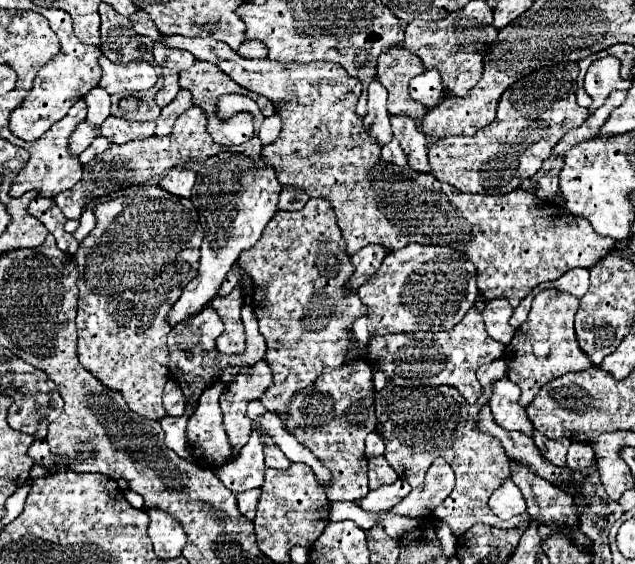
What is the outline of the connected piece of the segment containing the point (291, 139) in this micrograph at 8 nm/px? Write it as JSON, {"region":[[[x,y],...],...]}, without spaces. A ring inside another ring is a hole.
{"region":[[[174,34],[164,36],[162,40],[172,48],[192,52],[198,60],[216,64],[242,88],[274,102],[276,114],[284,124],[280,136],[272,144],[264,146],[262,156],[268,166],[278,170],[278,180],[284,186],[298,186],[300,190],[306,190],[308,196],[324,196],[332,202],[348,254],[354,254],[368,244],[380,244],[390,252],[400,250],[410,242],[450,246],[460,254],[466,254],[466,258],[470,258],[470,262],[476,266],[476,280],[484,298],[506,296],[510,306],[516,308],[534,286],[556,280],[564,272],[578,266],[592,268],[608,250],[614,248],[614,240],[596,234],[588,220],[568,214],[564,208],[540,200],[522,188],[502,196],[462,194],[454,190],[454,186],[434,178],[434,174],[416,174],[416,170],[398,168],[384,162],[378,156],[380,146],[362,130],[362,118],[354,112],[362,86],[334,62],[290,62],[288,66],[286,62],[274,60],[246,60],[214,38],[188,38]]]}

